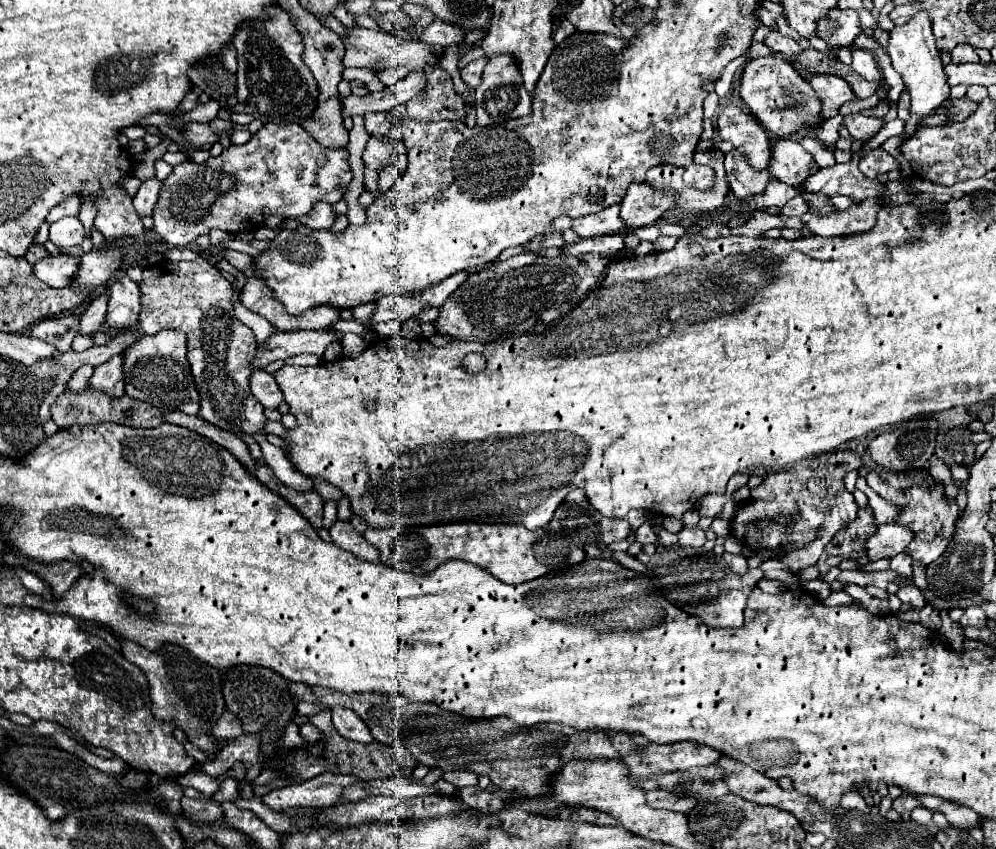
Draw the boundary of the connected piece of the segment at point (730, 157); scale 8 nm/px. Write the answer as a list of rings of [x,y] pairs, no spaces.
[[[736,149],[726,153],[726,171],[728,171],[730,191],[738,199],[750,197],[752,193],[762,193],[770,181],[770,173],[766,169],[760,171],[752,167],[748,159]]]

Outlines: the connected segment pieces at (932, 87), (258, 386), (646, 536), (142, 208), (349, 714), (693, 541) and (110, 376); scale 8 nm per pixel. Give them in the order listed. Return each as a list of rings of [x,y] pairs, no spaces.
[[[918,11],[906,25],[896,25],[888,37],[888,55],[892,59],[892,67],[902,75],[904,85],[912,97],[912,107],[918,117],[928,117],[936,107],[940,107],[948,99],[948,83],[942,71],[942,61],[938,49],[934,45],[932,23],[928,11]]]
[[[254,371],[250,379],[252,395],[266,407],[266,409],[278,409],[278,405],[284,401],[284,395],[280,387],[274,383],[274,377],[266,371]]]
[[[642,523],[642,525],[640,525],[636,531],[634,531],[634,535],[636,535],[636,541],[640,541],[642,545],[648,545],[648,543],[656,543],[656,539],[658,539],[650,523]]]
[[[154,177],[154,179],[148,179],[142,183],[142,187],[138,189],[138,193],[134,195],[134,209],[140,217],[150,217],[152,211],[154,211],[154,205],[158,201],[158,191],[160,191],[160,181]]]
[[[334,707],[332,709],[332,723],[334,723],[336,731],[346,739],[360,741],[360,743],[372,743],[374,741],[370,729],[364,725],[364,721],[352,709]]]
[[[684,527],[680,533],[678,533],[678,541],[682,547],[702,547],[706,543],[706,535],[702,529],[698,527]]]
[[[116,355],[112,357],[108,363],[100,365],[100,367],[94,367],[94,375],[90,377],[90,391],[102,391],[106,395],[112,395],[112,397],[122,397],[124,395],[124,377],[122,377],[122,355]]]

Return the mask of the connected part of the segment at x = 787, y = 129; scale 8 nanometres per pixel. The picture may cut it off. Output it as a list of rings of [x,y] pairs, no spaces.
[[[772,57],[750,59],[744,65],[740,77],[740,97],[750,107],[752,115],[762,123],[762,127],[776,137],[792,135],[820,121],[816,119],[816,115],[820,113],[820,101],[816,99],[816,93],[812,91],[812,87],[808,87],[806,79],[802,79],[790,63],[780,59]]]

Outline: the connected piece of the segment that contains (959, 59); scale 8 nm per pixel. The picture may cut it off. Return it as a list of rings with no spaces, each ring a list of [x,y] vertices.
[[[960,43],[958,47],[954,47],[950,51],[950,55],[952,55],[954,63],[978,63],[980,61],[978,55],[976,55],[976,51],[968,43]]]

